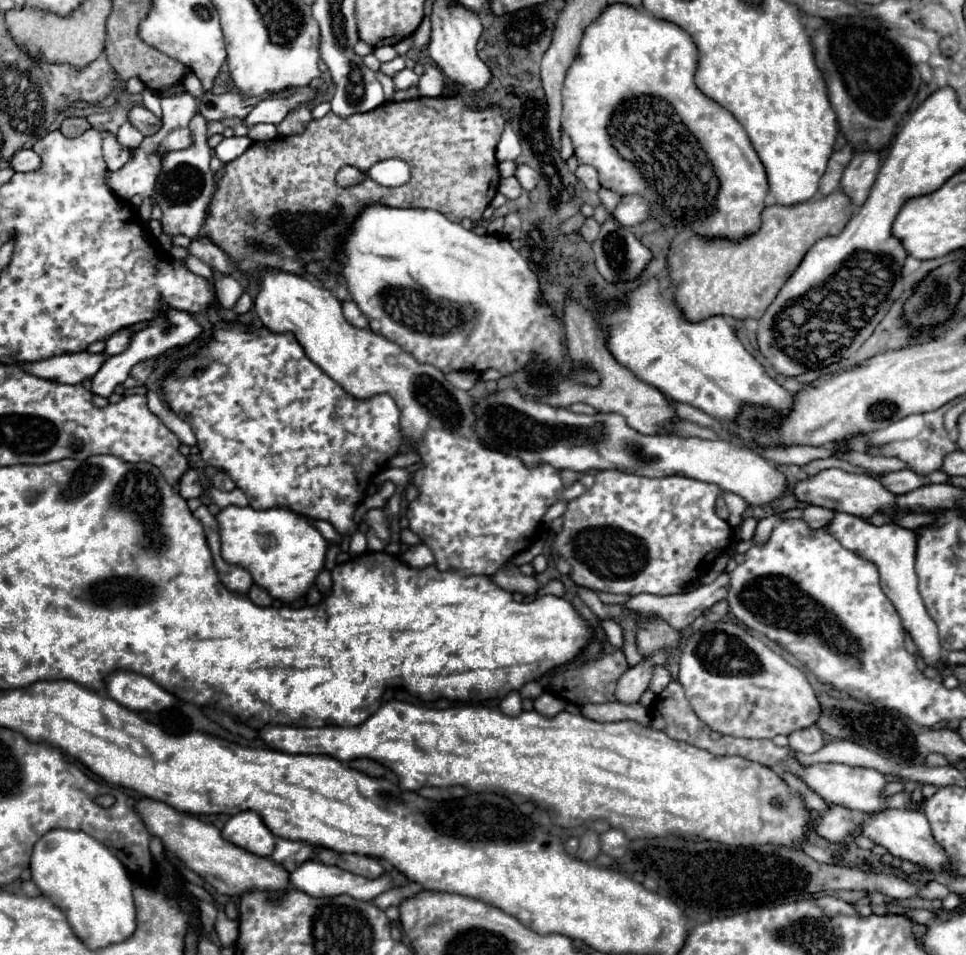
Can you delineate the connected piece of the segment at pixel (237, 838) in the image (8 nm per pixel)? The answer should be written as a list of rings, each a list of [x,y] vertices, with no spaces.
[[[253,811],[233,815],[223,827],[223,839],[259,857],[271,857],[275,847],[275,835]]]

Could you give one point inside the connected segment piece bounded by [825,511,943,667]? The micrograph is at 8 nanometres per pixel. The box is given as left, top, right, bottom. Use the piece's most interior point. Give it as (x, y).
(892, 549)

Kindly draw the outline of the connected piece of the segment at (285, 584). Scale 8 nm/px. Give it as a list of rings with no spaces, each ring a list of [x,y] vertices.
[[[229,505],[221,509],[215,519],[221,531],[221,557],[227,563],[245,567],[251,573],[253,583],[269,591],[275,599],[289,603],[305,595],[323,569],[327,541],[307,519],[289,509],[273,507],[269,511],[257,511],[253,507]]]

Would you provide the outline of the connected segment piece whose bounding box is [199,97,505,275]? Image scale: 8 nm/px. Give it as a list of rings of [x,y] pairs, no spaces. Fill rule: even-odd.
[[[417,97],[409,101],[387,101],[369,113],[349,115],[349,119],[341,119],[329,111],[323,119],[313,119],[303,133],[289,135],[285,139],[255,141],[239,159],[227,163],[225,173],[217,183],[217,191],[207,207],[207,217],[199,235],[209,235],[209,239],[213,239],[213,243],[217,243],[217,247],[229,255],[237,269],[249,275],[265,271],[265,267],[281,267],[283,259],[327,263],[333,271],[339,271],[335,257],[341,253],[345,233],[351,231],[357,215],[361,215],[369,203],[441,211],[441,215],[455,223],[461,223],[465,217],[477,223],[495,197],[501,179],[497,171],[495,149],[503,127],[505,119],[497,109],[473,111],[463,107],[461,97]],[[383,159],[403,159],[411,167],[411,179],[401,187],[383,187],[371,177],[367,177],[361,185],[347,189],[335,183],[335,175],[343,165],[353,165],[367,173]],[[253,243],[265,243],[265,247],[273,247],[273,251],[269,251],[269,255],[261,255],[261,251],[253,251]]]

